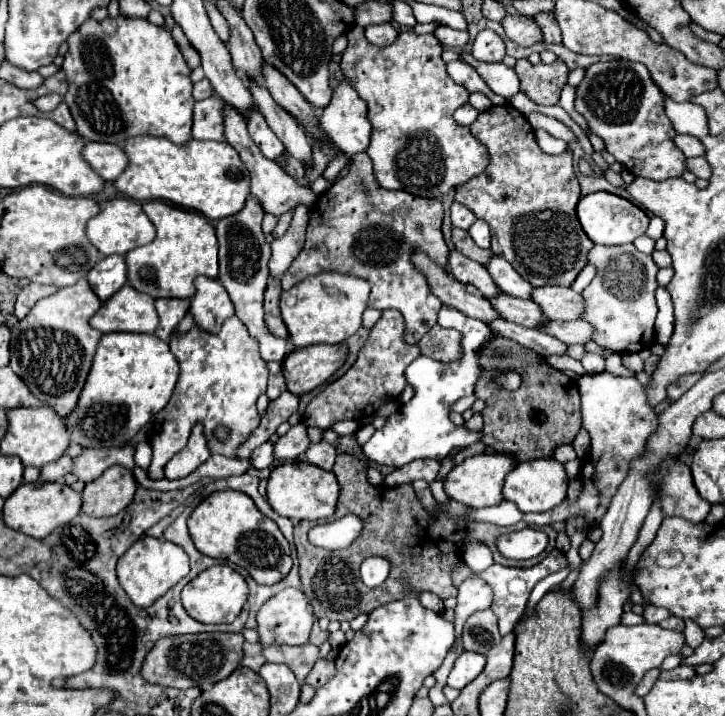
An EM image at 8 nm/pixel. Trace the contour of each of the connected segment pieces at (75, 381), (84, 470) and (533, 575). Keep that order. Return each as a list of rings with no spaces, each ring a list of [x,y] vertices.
[[[87,279],[71,287],[63,287],[51,297],[35,303],[25,319],[11,331],[11,363],[9,367],[25,381],[31,393],[53,407],[57,415],[67,417],[79,401],[79,391],[89,375],[89,367],[101,339],[101,333],[89,325],[89,317],[101,307],[99,297],[89,287]]]
[[[113,447],[113,449],[85,449],[79,457],[73,459],[71,473],[77,475],[83,483],[89,483],[97,479],[107,467],[111,465],[123,465],[133,469],[133,447]]]
[[[555,549],[555,551],[551,551],[541,563],[537,563],[537,565],[533,565],[533,567],[503,567],[503,565],[495,565],[495,563],[493,563],[489,569],[485,569],[485,571],[479,573],[479,577],[485,579],[485,581],[491,585],[493,593],[495,593],[491,611],[495,611],[495,615],[499,617],[499,631],[501,631],[501,635],[511,633],[513,627],[515,627],[515,623],[521,619],[521,613],[523,613],[525,605],[527,605],[527,599],[529,599],[535,583],[541,581],[543,577],[547,577],[547,575],[563,569],[565,565],[567,565],[565,555]]]

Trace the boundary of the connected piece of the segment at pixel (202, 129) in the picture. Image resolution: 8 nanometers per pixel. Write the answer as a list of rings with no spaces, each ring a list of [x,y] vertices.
[[[213,95],[193,105],[193,137],[225,141],[223,137],[223,99]]]

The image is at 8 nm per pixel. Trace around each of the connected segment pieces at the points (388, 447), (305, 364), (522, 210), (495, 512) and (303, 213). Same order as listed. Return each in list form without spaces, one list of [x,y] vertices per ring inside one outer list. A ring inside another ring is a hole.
[[[451,305],[441,307],[437,323],[442,324],[443,327],[453,327],[463,335],[461,339],[463,357],[455,363],[439,363],[435,359],[419,355],[407,367],[405,377],[407,377],[407,383],[415,389],[415,395],[409,403],[401,405],[399,411],[387,419],[385,427],[375,431],[375,435],[363,445],[363,454],[372,463],[399,468],[415,459],[427,459],[427,457],[437,457],[437,455],[447,457],[451,449],[455,447],[465,447],[475,441],[481,441],[481,433],[471,433],[465,427],[457,427],[449,419],[449,413],[457,399],[473,395],[475,383],[481,375],[477,349],[481,347],[485,339],[489,339],[495,333],[483,321],[479,323],[479,319],[471,319],[463,315],[461,311],[455,311],[455,307]]]
[[[319,343],[315,347],[293,349],[283,359],[283,377],[287,389],[295,395],[303,395],[325,383],[347,359],[347,345]]]
[[[511,105],[491,107],[479,113],[475,123],[469,125],[469,131],[477,141],[481,141],[487,147],[489,165],[481,175],[469,179],[467,183],[455,189],[455,201],[469,207],[477,215],[477,219],[487,221],[493,233],[491,251],[495,251],[495,255],[499,257],[505,257],[525,281],[529,281],[533,287],[569,287],[571,279],[575,279],[575,275],[579,275],[579,271],[587,265],[587,251],[593,247],[593,241],[581,229],[575,213],[581,189],[573,171],[571,151],[557,157],[543,153],[535,141],[533,127]]]
[[[603,371],[595,375],[583,375],[577,381],[577,387],[581,393],[581,427],[591,437],[591,451],[579,475],[583,483],[579,499],[575,503],[565,499],[559,507],[547,513],[521,513],[515,503],[501,501],[493,507],[473,509],[469,519],[483,519],[507,527],[521,521],[529,525],[551,525],[557,521],[567,521],[575,515],[583,515],[589,527],[599,525],[599,519],[607,511],[607,503],[611,503],[611,495],[615,495],[615,487],[619,487],[619,479],[623,479],[623,471],[627,471],[627,463],[631,463],[631,459],[643,451],[643,443],[647,441],[647,435],[651,435],[651,427],[655,427],[655,411],[645,401],[643,385],[635,377],[619,377]]]
[[[299,205],[293,209],[293,221],[287,229],[287,233],[271,243],[273,255],[269,261],[269,275],[273,279],[281,279],[291,261],[299,255],[303,249],[303,239],[305,239],[305,229],[307,229],[307,215],[309,207]]]

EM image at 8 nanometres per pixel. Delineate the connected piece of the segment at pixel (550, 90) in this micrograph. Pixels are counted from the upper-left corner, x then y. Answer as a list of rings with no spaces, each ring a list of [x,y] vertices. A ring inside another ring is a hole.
[[[519,59],[513,67],[521,81],[521,91],[537,105],[557,105],[559,93],[567,83],[567,67],[563,61],[551,65],[531,65],[527,59]]]

